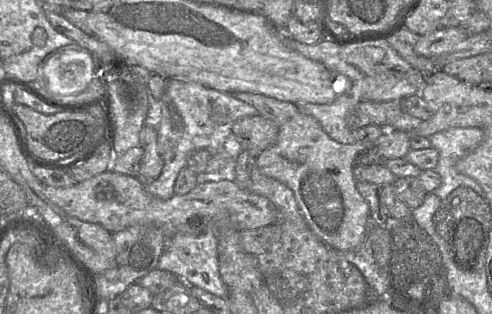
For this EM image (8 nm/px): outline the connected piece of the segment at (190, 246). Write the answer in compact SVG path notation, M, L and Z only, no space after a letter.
M213 232L165 237L164 251L158 260L157 269L175 274L178 279L182 279L191 287L198 287L213 295L227 298L227 287L219 273L218 240L218 236Z

